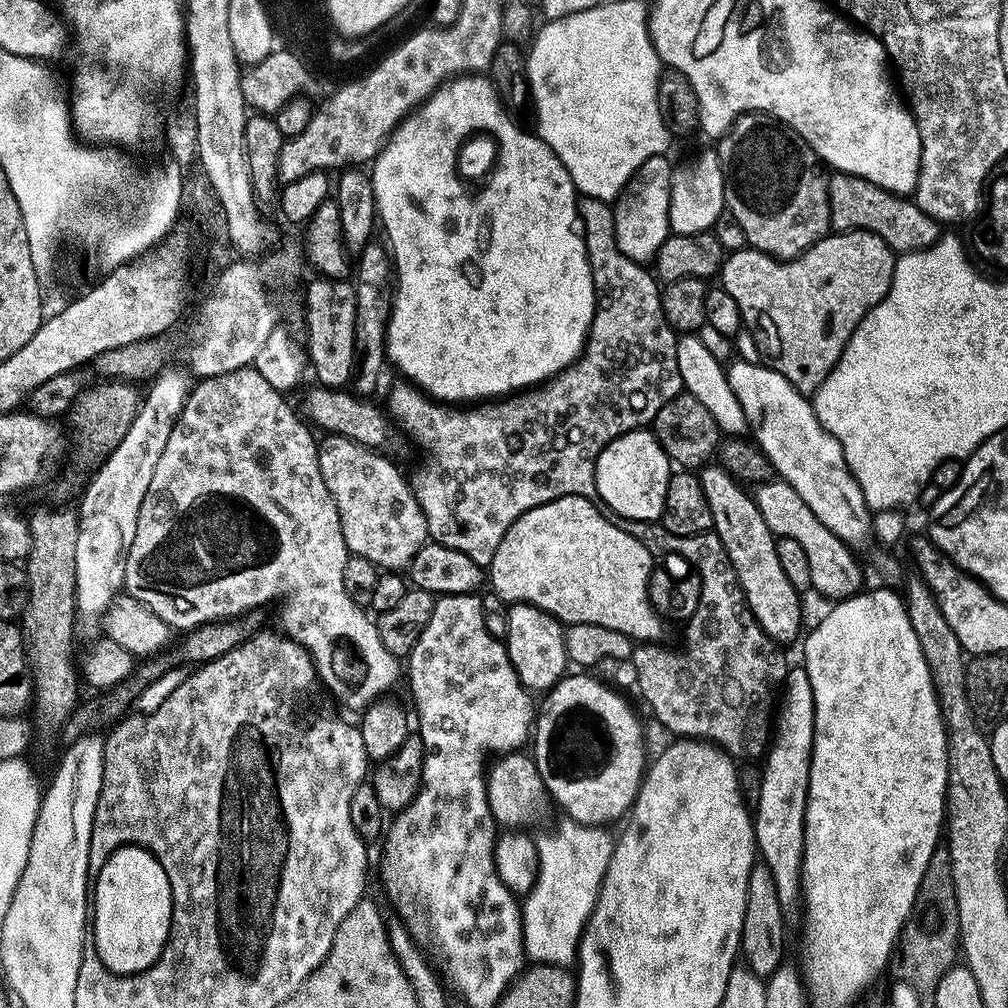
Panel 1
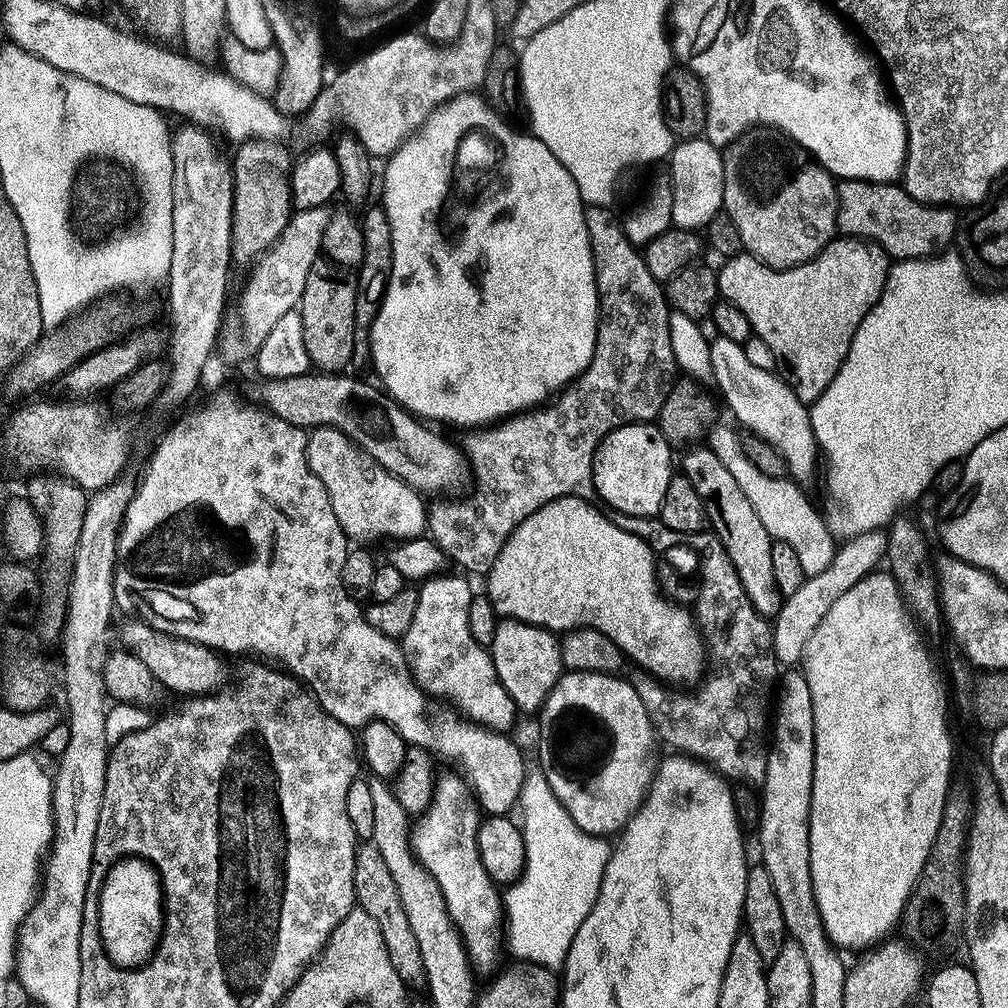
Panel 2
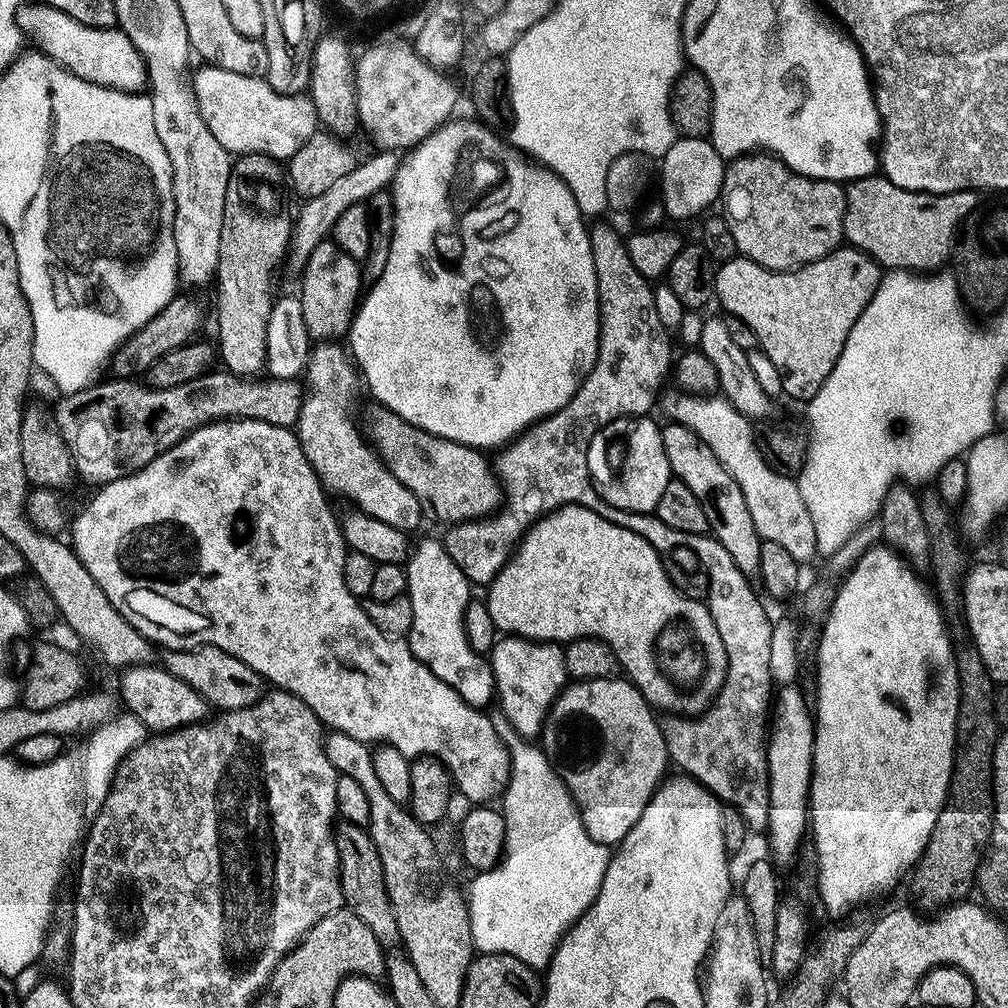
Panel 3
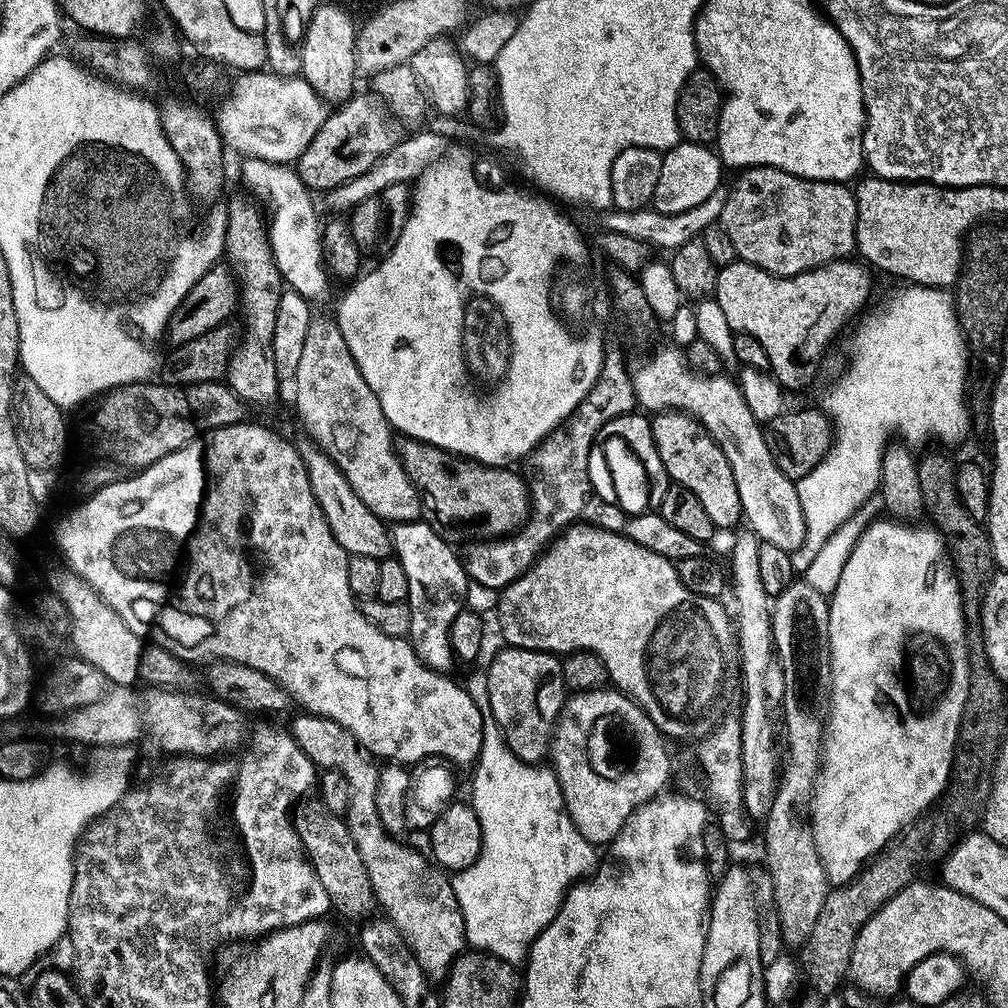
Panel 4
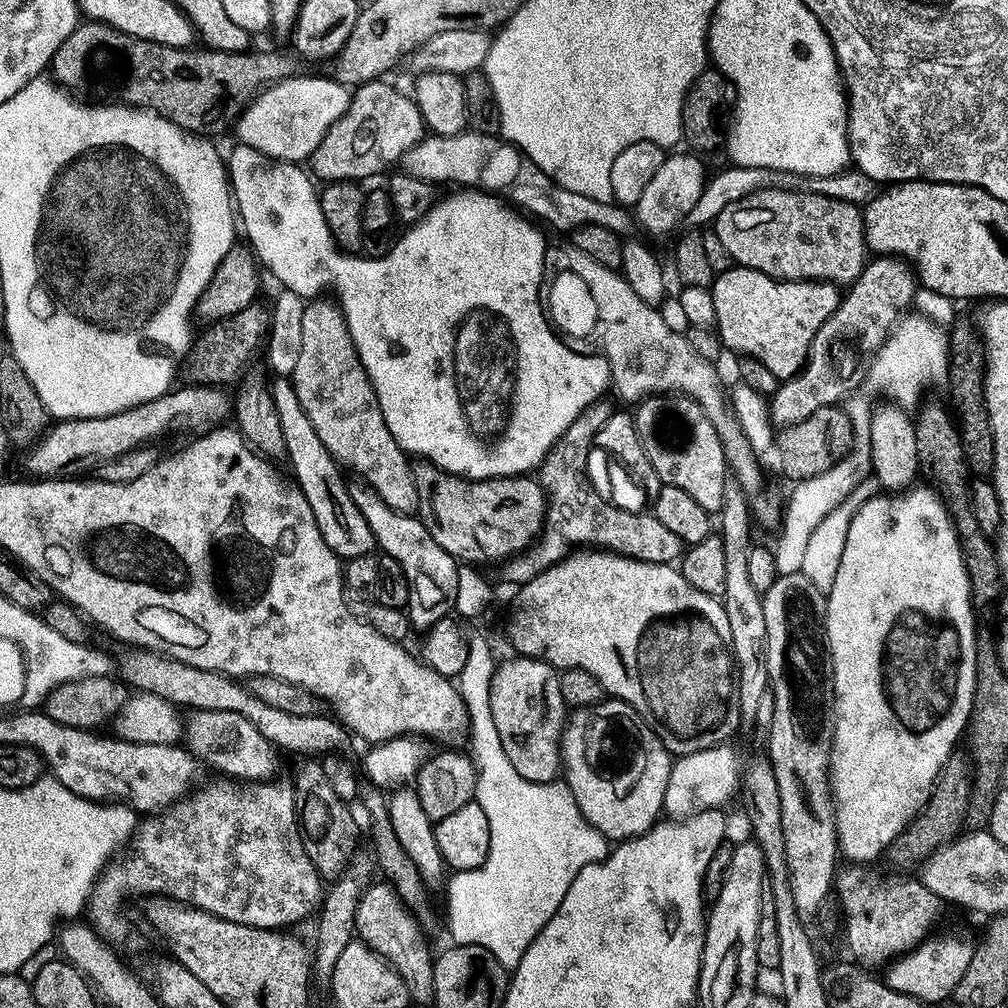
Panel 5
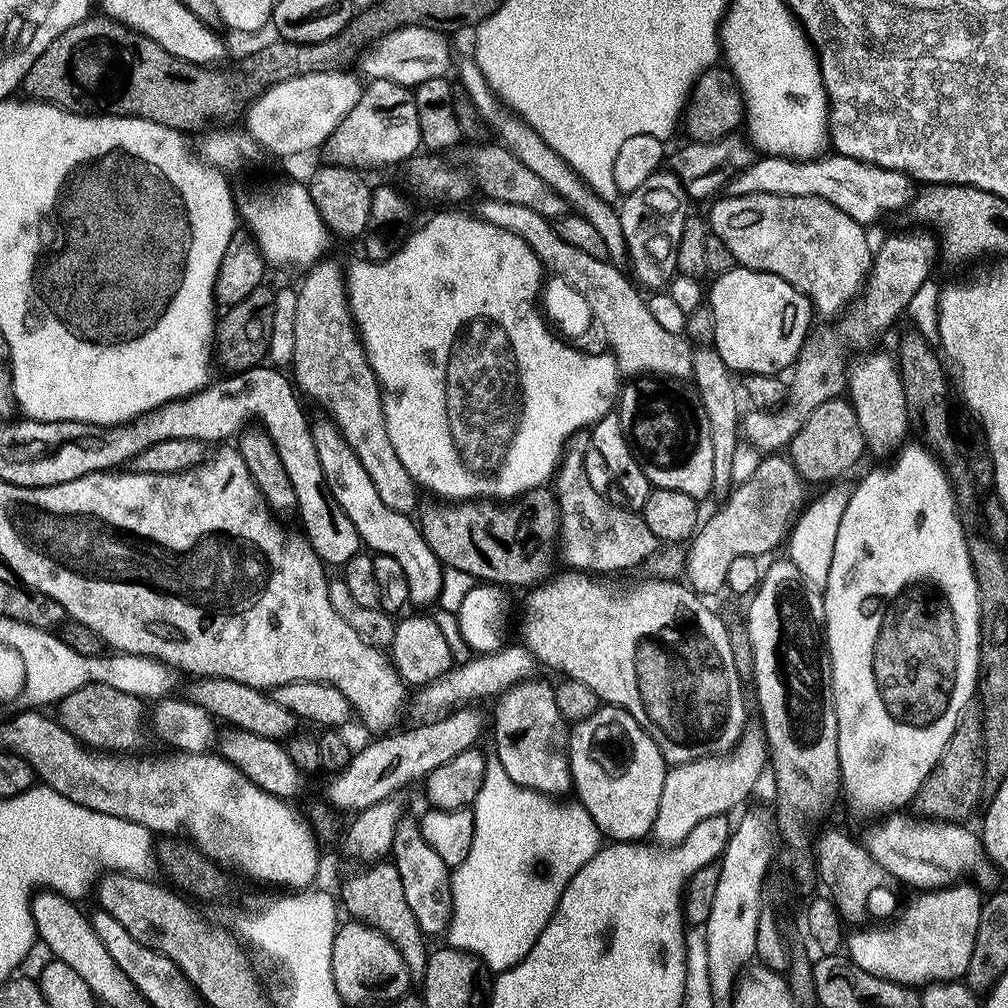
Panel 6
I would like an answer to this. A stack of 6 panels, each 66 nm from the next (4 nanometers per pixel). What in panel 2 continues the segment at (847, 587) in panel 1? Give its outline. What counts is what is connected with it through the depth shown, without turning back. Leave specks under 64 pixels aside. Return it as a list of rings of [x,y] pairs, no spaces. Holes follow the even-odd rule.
[[[718,424],[708,430],[707,447],[711,448],[714,454],[718,454],[722,466],[730,470],[730,475],[734,482],[738,482],[742,494],[746,494],[750,506],[754,506],[754,514],[758,514],[762,526],[766,526],[772,533],[773,541],[786,542],[798,554],[799,565],[802,566],[805,577],[822,574],[832,562],[834,537],[828,531],[825,519],[820,518],[815,506],[808,501],[803,492],[804,488],[794,479],[779,480],[770,478],[770,474],[762,474],[762,470],[758,470],[758,466],[754,466],[746,458],[740,445],[741,433],[735,432],[728,424]]]

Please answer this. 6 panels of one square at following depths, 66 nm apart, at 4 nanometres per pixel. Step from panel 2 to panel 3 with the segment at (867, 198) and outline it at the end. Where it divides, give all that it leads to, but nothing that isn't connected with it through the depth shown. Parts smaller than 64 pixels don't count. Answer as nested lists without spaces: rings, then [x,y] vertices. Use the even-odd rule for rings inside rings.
[[[883,174],[864,176],[861,180],[851,181],[844,190],[846,198],[844,240],[851,247],[858,248],[861,252],[871,256],[885,269],[921,274],[931,273],[944,266],[947,260],[949,263],[958,243],[958,233],[962,228],[960,219],[964,216],[964,204],[970,203],[972,196],[971,191],[947,192],[941,196],[935,196],[932,192],[911,192],[894,186],[894,182],[890,182]]]

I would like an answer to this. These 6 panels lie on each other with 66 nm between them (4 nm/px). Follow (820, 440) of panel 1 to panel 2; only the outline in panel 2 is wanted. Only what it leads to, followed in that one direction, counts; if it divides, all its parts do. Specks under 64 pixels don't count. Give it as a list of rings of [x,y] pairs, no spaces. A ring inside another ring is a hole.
[[[718,335],[710,343],[710,364],[711,364],[711,379],[718,386],[721,396],[724,398],[727,406],[730,408],[733,416],[746,428],[749,433],[761,437],[764,441],[770,442],[779,453],[782,454],[785,469],[791,479],[797,483],[804,484],[805,481],[813,474],[816,464],[818,468],[818,459],[820,456],[819,448],[816,445],[816,439],[813,434],[811,411],[807,405],[787,384],[785,379],[773,371],[758,368],[752,365],[747,357],[743,345],[732,342],[722,335]]]

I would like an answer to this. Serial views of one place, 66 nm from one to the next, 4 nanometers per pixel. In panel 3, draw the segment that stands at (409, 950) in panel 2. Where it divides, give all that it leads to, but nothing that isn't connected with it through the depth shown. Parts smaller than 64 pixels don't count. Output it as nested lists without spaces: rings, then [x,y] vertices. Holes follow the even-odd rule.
[[[341,823],[334,832],[336,848],[340,854],[340,893],[347,911],[358,914],[362,922],[374,930],[381,945],[399,945],[401,943],[398,922],[394,914],[394,906],[386,888],[386,878],[382,870],[382,858],[378,858],[378,850],[371,836],[363,828],[355,824]]]

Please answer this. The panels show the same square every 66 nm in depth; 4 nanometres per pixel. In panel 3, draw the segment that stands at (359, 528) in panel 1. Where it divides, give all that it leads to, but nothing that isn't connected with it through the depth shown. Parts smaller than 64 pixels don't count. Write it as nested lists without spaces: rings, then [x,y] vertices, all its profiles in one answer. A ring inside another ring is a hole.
[[[320,342],[311,349],[306,369],[306,381],[308,380],[309,388],[307,391],[310,395],[305,397],[304,405],[300,408],[298,421],[298,435],[302,450],[306,454],[310,466],[316,472],[316,477],[333,497],[335,497],[334,495],[345,496],[352,503],[352,506],[355,506],[359,511],[395,528],[401,530],[416,528],[420,524],[420,518],[422,519],[420,499],[410,490],[406,490],[406,486],[402,486],[402,482],[398,482],[388,473],[384,461],[369,447],[366,443],[365,433],[361,429],[361,433],[356,429],[356,424],[352,421],[351,414],[348,413],[348,404],[355,402],[356,391],[362,388],[362,384],[358,379],[357,369],[354,367],[349,353],[345,349],[343,352],[339,348],[340,346],[336,342]]]

